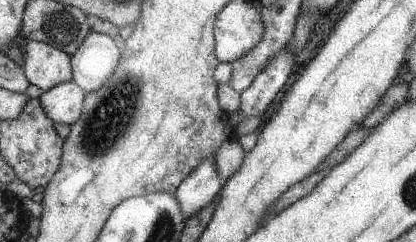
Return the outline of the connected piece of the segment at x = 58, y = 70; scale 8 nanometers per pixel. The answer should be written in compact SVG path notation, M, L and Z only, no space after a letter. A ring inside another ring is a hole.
M25 41L23 69L31 84L44 91L73 78L71 56L40 41Z

